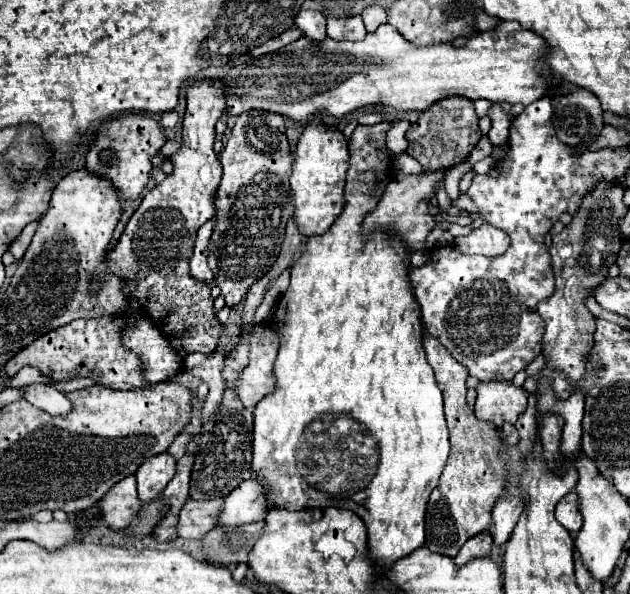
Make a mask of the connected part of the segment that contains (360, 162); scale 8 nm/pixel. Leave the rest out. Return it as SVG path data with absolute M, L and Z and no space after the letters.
M380 122L374 126L356 126L356 130L350 136L350 170L346 176L344 212L340 214L340 218L336 218L336 222L324 234L320 234L316 238L308 238L300 258L292 260L290 286L284 292L284 296L280 298L278 310L276 310L276 320L278 320L278 330L280 330L280 352L278 352L278 358L274 364L276 388L274 388L274 392L266 394L254 408L254 452L252 452L254 454L252 470L268 486L270 506L288 508L288 510L338 506L338 508L348 508L348 510L356 512L368 528L370 558L374 560L376 566L382 566L382 568L392 566L396 560L400 560L402 556L414 552L416 548L420 548L424 544L426 504L428 504L430 492L438 486L440 474L442 474L448 454L450 454L448 428L446 428L446 420L442 414L442 392L436 386L432 366L426 362L426 354L424 354L424 346L422 346L424 328L422 328L422 318L420 318L420 304L416 302L412 288L410 288L410 280L408 280L406 244L400 238L386 234L384 230L376 230L370 236L364 236L360 232L366 214L370 214L376 208L376 204L380 202L380 198L386 190L386 184L394 180L394 172L392 172L394 154L386 148L386 132L390 128L392 128L392 122Z

